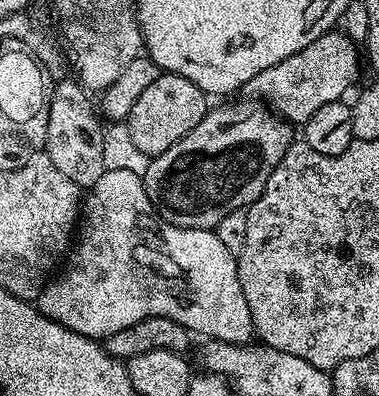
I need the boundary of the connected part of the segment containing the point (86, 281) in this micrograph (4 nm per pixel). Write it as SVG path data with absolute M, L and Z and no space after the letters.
M106 169L103 172L103 176L99 176L99 180L95 180L95 184L88 187L87 197L83 202L83 217L79 222L79 233L76 235L75 245L72 247L64 266L60 273L43 288L43 292L35 300L35 305L43 316L63 324L63 328L71 328L71 332L79 332L83 336L94 340L104 340L111 337L115 332L123 332L123 328L131 328L135 324L139 324L139 320L170 318L179 324L183 324L185 329L194 335L202 334L202 339L205 340L245 344L250 341L249 337L251 339L254 337L255 331L251 320L251 308L247 308L247 299L244 298L243 288L239 284L237 254L229 250L227 244L223 244L223 240L219 240L219 236L213 230L179 228L175 224L161 219L147 196L142 175L135 172L115 172L114 170Z

